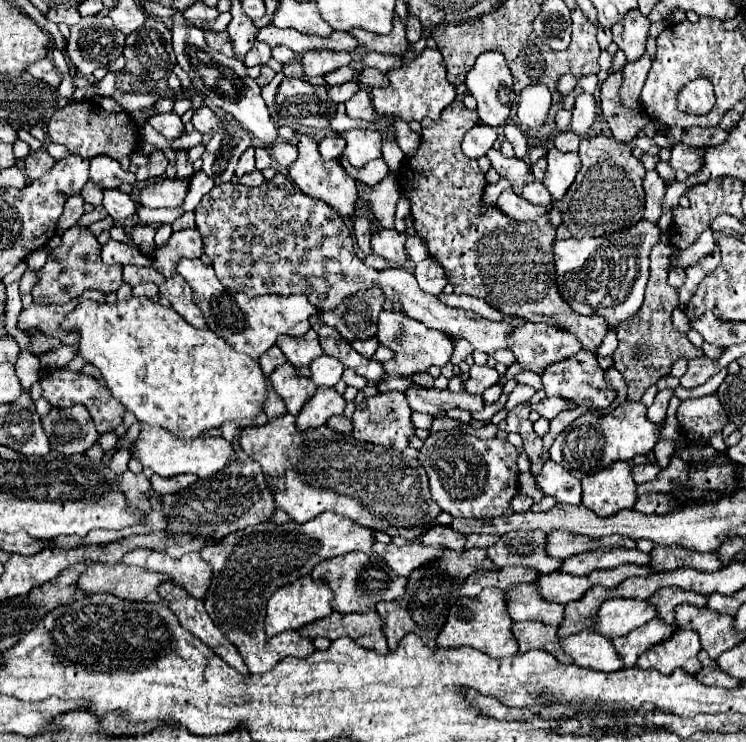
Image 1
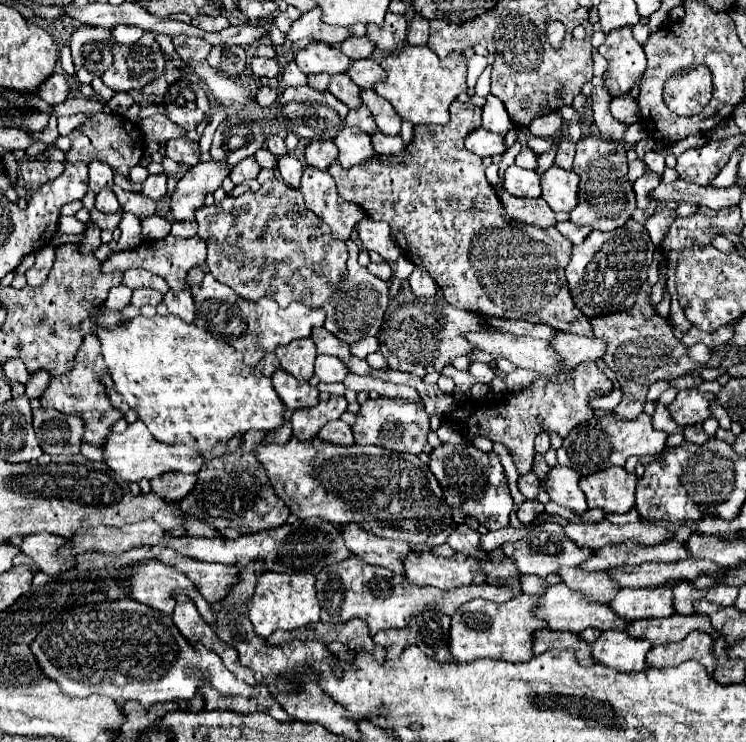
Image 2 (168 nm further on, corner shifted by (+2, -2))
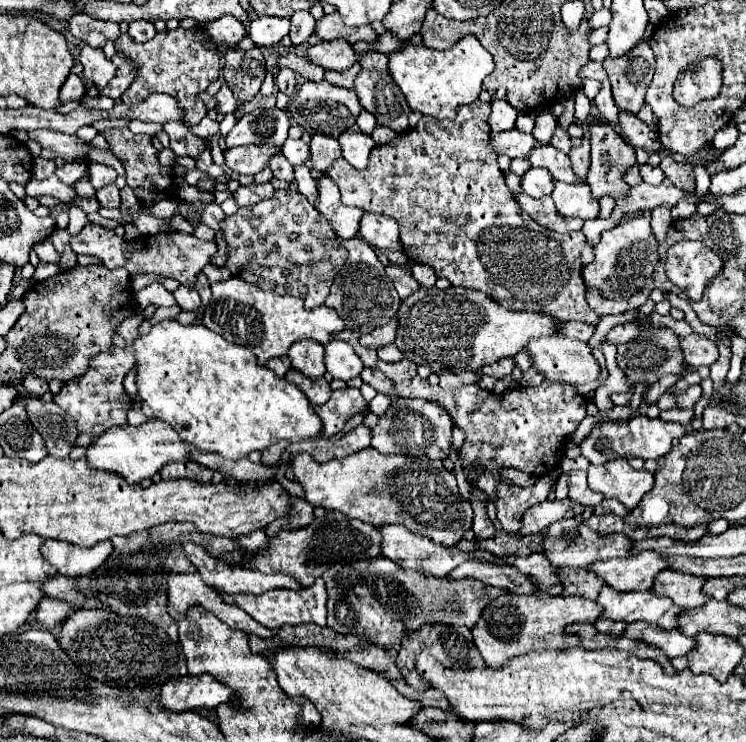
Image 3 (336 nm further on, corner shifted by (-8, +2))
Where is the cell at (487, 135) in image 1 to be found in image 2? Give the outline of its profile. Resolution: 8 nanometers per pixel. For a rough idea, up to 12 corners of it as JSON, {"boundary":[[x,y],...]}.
{"boundary":[[483,128],[465,138],[465,148],[481,158],[507,150],[501,134]]}

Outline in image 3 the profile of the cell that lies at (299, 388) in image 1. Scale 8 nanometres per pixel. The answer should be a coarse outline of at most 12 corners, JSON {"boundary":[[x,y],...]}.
{"boundary":[[289,370],[285,378],[293,382],[307,400],[325,404],[331,396],[325,378],[311,380],[299,370]]}

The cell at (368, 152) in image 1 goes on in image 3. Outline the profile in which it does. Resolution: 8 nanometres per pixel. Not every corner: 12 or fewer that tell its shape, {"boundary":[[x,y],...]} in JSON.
{"boundary":[[357,124],[339,136],[343,158],[351,166],[367,168],[375,148],[371,136]]}

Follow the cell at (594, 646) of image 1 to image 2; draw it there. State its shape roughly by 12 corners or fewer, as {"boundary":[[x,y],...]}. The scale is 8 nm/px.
{"boundary":[[609,630],[591,644],[609,668],[647,668],[649,640]]}

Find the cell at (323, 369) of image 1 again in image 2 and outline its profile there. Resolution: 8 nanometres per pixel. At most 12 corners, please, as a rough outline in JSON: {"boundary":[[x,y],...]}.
{"boundary":[[317,356],[321,382],[343,382],[349,370],[339,358]]}

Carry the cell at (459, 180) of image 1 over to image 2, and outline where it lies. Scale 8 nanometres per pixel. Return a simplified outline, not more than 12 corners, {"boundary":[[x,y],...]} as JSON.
{"boundary":[[463,140],[329,166],[455,308],[593,336],[557,230],[511,220]]}

